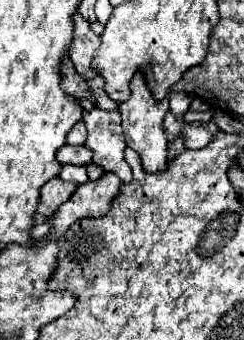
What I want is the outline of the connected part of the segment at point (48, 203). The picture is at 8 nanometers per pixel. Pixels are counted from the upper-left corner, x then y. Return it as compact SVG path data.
M53 178L49 180L43 188L41 188L41 202L37 212L51 218L55 214L55 210L59 208L59 204L63 204L65 200L71 198L71 194L75 192L75 184L63 182L61 178Z

